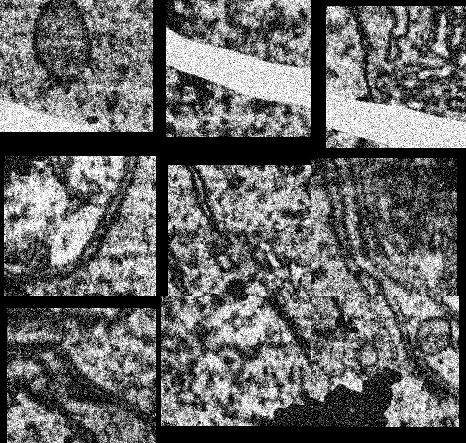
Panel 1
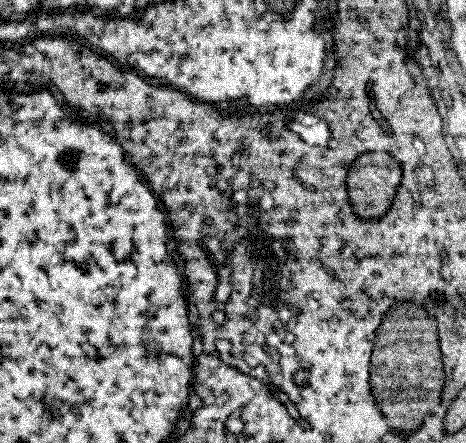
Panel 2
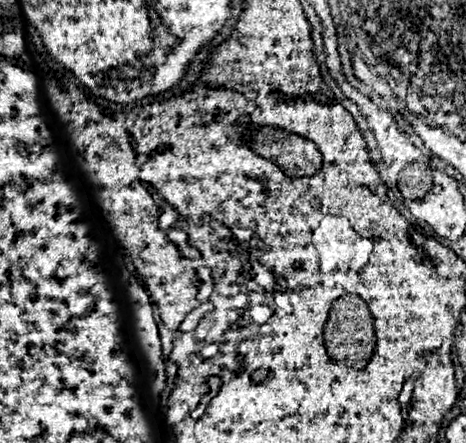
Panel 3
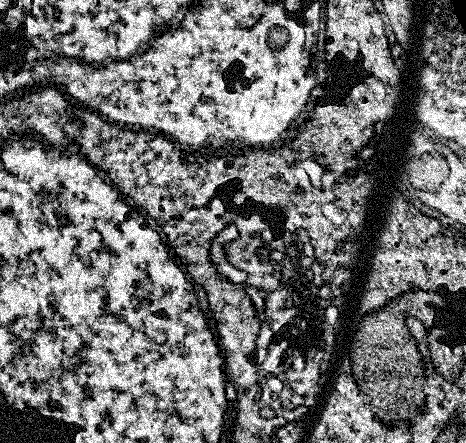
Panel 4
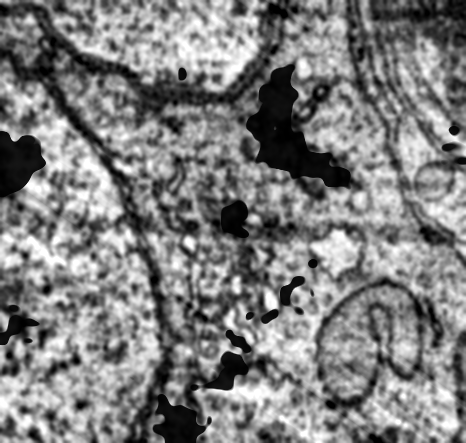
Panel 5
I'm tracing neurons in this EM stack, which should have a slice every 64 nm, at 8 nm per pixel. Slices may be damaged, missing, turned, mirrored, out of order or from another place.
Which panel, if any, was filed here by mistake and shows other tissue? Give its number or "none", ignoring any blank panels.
none

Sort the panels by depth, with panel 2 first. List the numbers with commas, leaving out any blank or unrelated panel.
2, 4, 5, 1, 3

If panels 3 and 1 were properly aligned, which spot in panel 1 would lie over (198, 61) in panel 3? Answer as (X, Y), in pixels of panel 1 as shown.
(90, 230)

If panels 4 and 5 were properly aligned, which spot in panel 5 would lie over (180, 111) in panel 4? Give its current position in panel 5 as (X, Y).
(144, 54)

